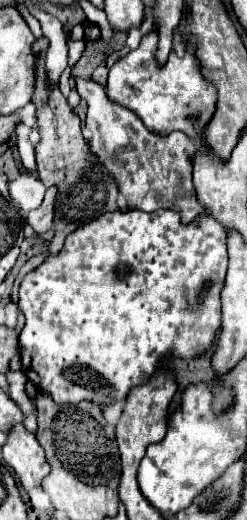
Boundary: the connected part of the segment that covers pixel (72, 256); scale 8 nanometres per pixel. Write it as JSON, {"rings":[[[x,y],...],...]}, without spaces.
{"rings":[[[117,210],[117,212],[107,212],[103,216],[97,216],[95,220],[87,224],[81,224],[75,232],[67,236],[63,250],[55,256],[47,256],[45,262],[37,266],[35,270],[31,270],[19,286],[19,310],[25,316],[25,326],[19,336],[19,346],[21,346],[19,354],[21,354],[21,366],[23,366],[25,376],[39,390],[47,392],[57,404],[87,400],[87,402],[95,402],[103,406],[103,404],[125,400],[131,388],[147,384],[155,376],[155,370],[163,368],[163,362],[167,360],[167,356],[181,358],[181,360],[195,360],[207,350],[211,350],[215,336],[221,328],[221,290],[223,290],[225,272],[227,272],[225,238],[227,238],[227,232],[211,216],[201,214],[189,224],[183,224],[181,214],[175,210],[163,210],[163,212],[143,212],[143,210],[121,212]]]}

